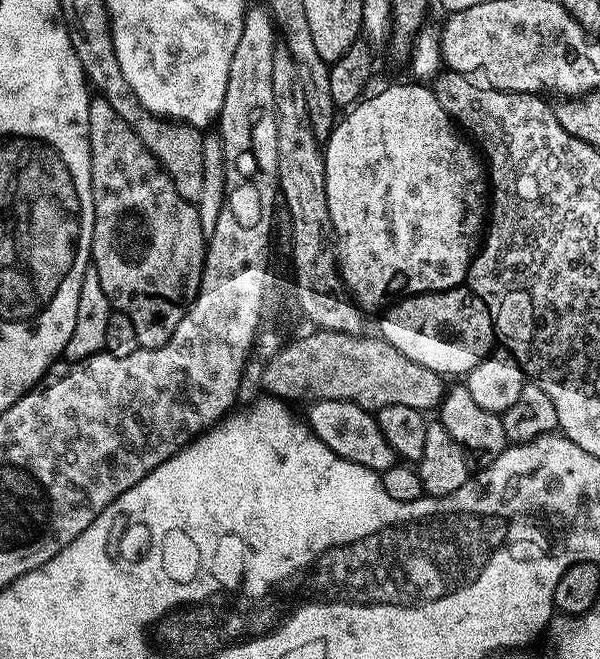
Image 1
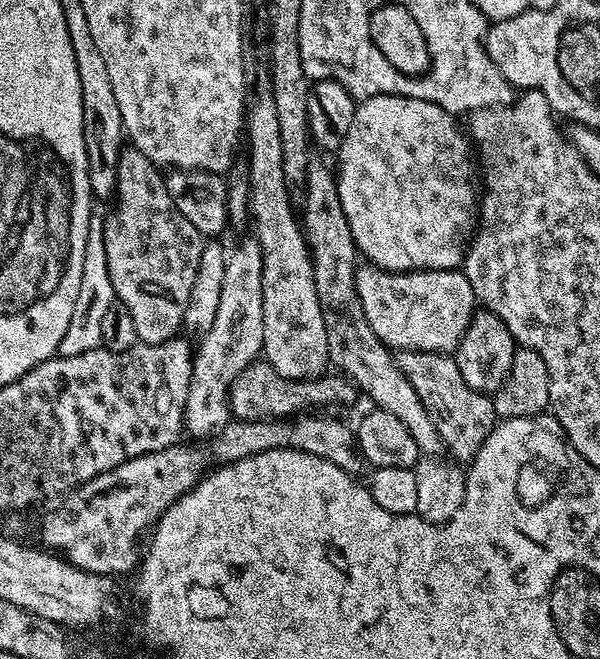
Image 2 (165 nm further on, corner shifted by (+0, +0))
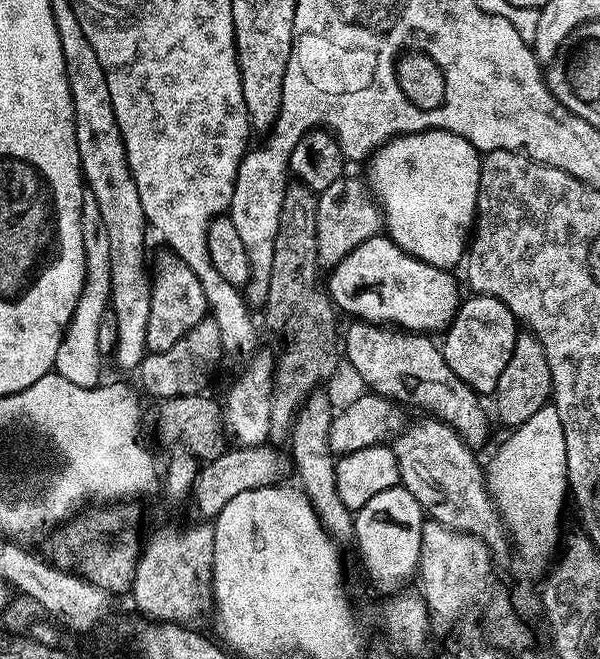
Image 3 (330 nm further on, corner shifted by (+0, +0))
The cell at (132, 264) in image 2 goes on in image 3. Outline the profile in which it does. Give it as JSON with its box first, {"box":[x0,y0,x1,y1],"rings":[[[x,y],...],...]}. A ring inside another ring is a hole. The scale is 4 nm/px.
{"box":[146,250,209,352],"rings":[[[164,250],[164,253],[157,258],[150,283],[152,297],[150,322],[146,322],[146,345],[153,352],[166,351],[174,346],[190,327],[194,327],[209,313],[209,306],[198,274],[194,274],[194,270],[171,250]]]}

